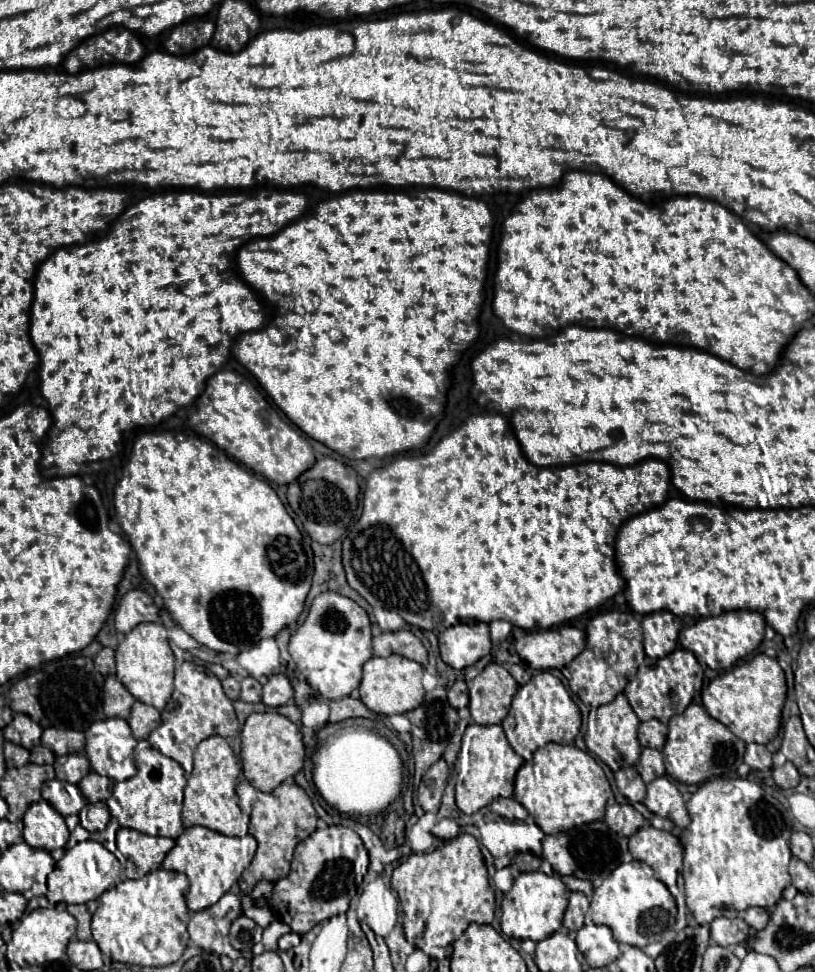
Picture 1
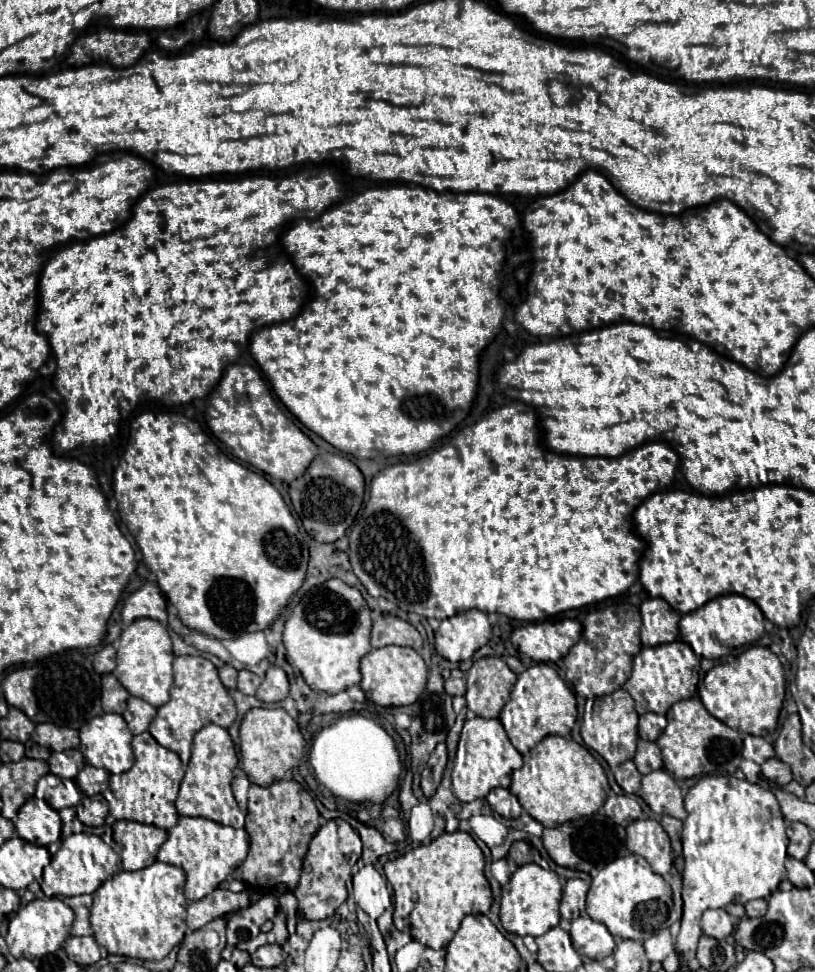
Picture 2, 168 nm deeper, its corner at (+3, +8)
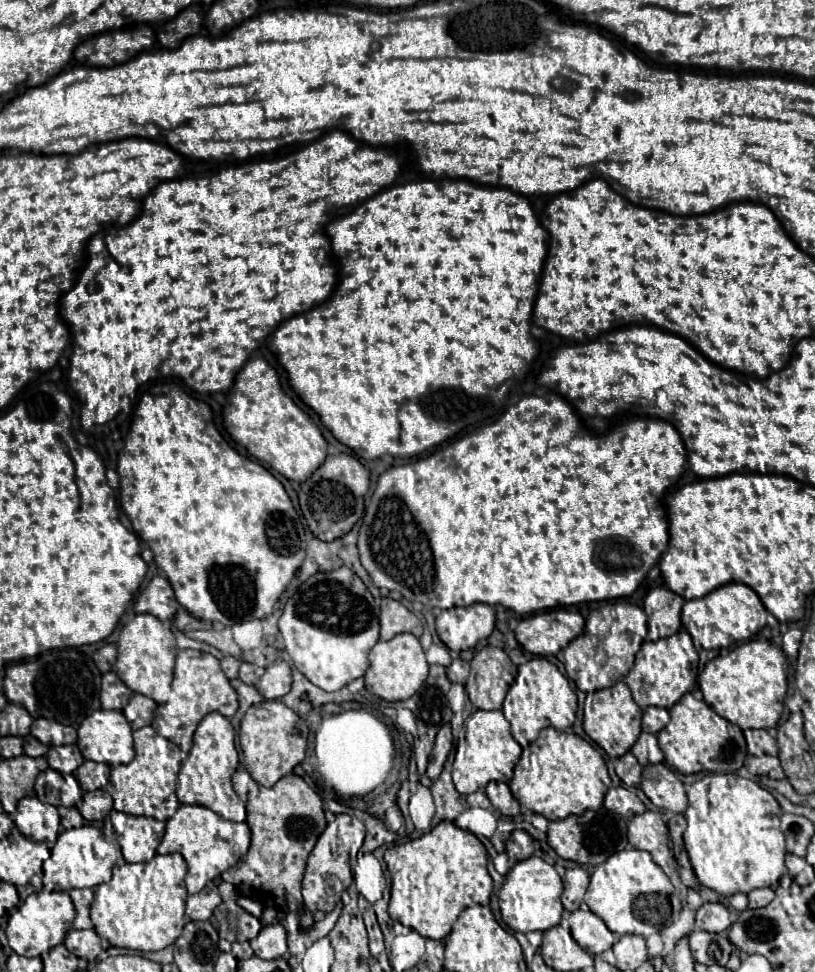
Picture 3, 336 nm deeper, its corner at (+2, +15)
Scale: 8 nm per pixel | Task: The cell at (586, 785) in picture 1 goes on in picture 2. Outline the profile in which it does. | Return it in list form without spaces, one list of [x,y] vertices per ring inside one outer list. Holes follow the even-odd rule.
[[[558,735],[544,737],[532,751],[523,755],[523,766],[512,773],[510,791],[518,797],[522,809],[544,827],[556,827],[594,815],[611,789],[602,765],[592,753],[572,739]]]

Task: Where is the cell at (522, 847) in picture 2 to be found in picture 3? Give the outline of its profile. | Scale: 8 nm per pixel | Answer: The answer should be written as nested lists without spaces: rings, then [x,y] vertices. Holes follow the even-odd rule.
[[[515,830],[507,840],[505,852],[507,852],[511,862],[525,860],[525,858],[533,856],[533,838],[523,830]]]

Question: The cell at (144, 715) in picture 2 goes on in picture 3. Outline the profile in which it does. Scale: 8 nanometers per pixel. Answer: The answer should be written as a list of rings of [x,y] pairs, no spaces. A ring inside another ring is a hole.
[[[133,694],[129,704],[123,708],[123,714],[133,730],[139,730],[143,726],[149,726],[153,722],[153,712],[157,708],[157,702],[143,694]]]

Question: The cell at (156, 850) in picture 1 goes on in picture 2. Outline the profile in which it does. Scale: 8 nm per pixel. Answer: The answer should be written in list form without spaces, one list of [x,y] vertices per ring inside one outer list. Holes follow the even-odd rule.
[[[116,821],[114,841],[122,849],[122,867],[125,871],[136,871],[150,867],[156,861],[160,845],[168,839],[166,831],[154,825],[136,821]]]

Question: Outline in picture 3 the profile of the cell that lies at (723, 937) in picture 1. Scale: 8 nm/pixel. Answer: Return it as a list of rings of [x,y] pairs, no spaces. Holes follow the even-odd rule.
[[[705,902],[695,916],[695,922],[705,932],[725,932],[731,926],[729,910],[719,902]]]

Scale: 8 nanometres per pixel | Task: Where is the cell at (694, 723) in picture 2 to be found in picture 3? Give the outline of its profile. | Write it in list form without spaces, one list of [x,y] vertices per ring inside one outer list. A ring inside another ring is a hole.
[[[685,694],[671,710],[671,722],[657,734],[659,738],[659,748],[665,754],[665,764],[675,768],[681,774],[695,774],[701,770],[707,772],[737,772],[747,756],[747,746],[745,746],[745,738],[743,738],[743,730],[733,726],[729,720],[721,718],[719,714],[715,714],[703,700],[697,700],[693,694]]]

